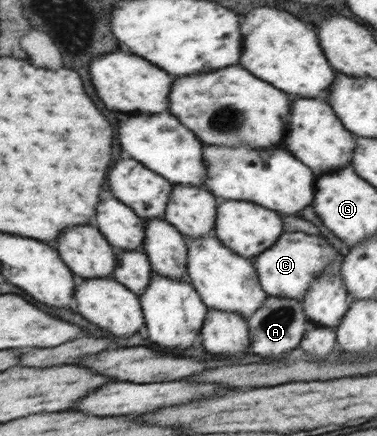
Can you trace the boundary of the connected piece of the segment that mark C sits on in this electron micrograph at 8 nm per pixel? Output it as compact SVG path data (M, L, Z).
M285 232L273 247L255 256L253 261L258 279L268 296L302 301L315 279L326 274L341 275L337 258L341 260L339 252L331 244L327 244L323 238L303 234L303 232Z

